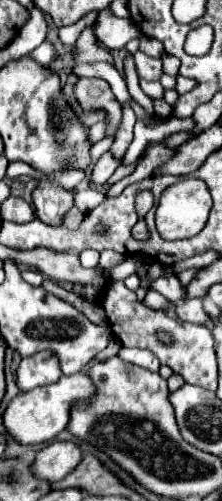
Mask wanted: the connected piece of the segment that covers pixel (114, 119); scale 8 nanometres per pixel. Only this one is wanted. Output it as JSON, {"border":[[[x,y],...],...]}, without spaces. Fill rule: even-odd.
{"border":[[[79,78],[75,86],[75,100],[79,110],[103,108],[107,112],[109,130],[107,134],[115,134],[121,120],[121,104],[113,96],[109,84],[101,78]]]}

